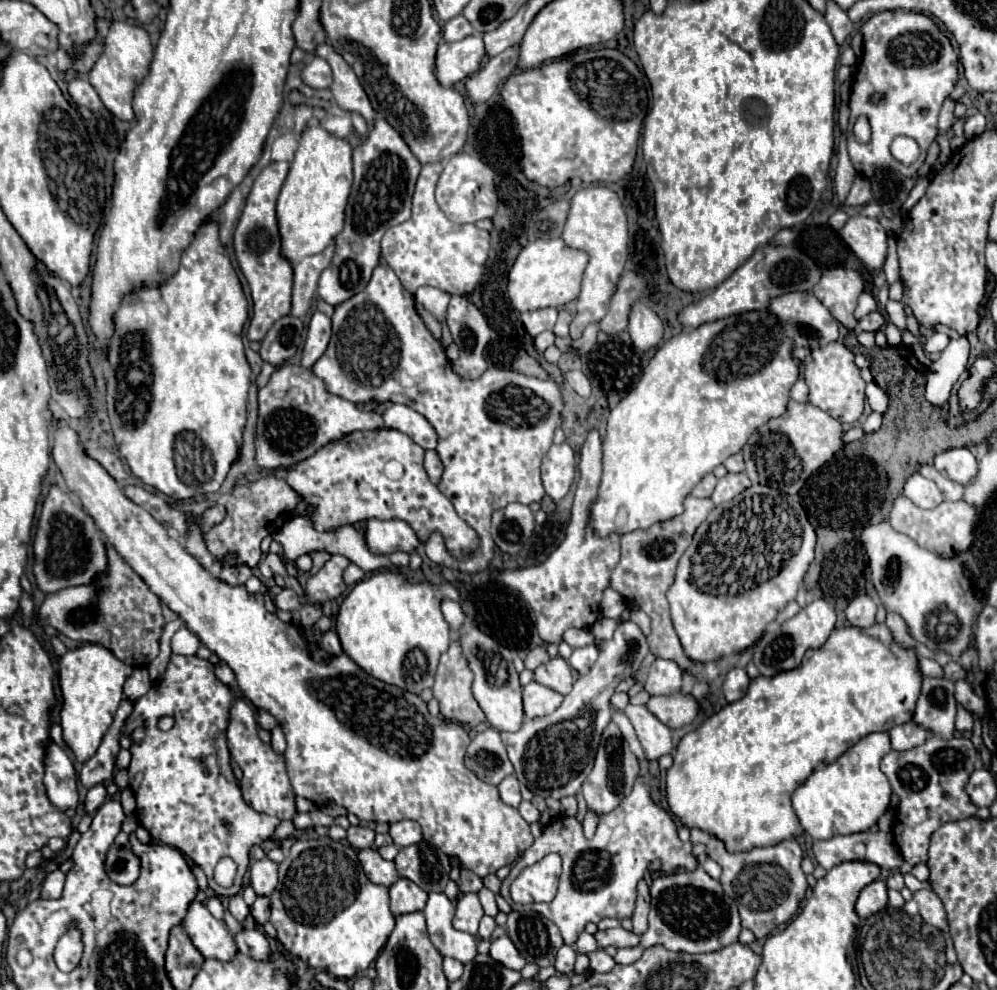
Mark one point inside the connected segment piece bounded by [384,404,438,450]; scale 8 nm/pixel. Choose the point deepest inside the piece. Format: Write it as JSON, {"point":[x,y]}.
{"point":[399,417]}

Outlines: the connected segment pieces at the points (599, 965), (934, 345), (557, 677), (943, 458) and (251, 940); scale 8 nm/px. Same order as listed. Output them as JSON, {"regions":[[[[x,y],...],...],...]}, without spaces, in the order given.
{"regions":[[[[602,950],[588,952],[588,958],[590,958],[590,972],[610,972],[616,966],[614,958]]],[[[934,332],[934,334],[928,338],[928,342],[926,342],[924,350],[926,350],[926,352],[942,352],[942,350],[948,346],[948,342],[950,342],[948,334]]],[[[552,658],[548,664],[536,668],[536,682],[566,696],[572,690],[574,680],[572,680],[572,670],[566,664],[566,660]]],[[[952,448],[938,454],[934,460],[934,468],[948,480],[954,480],[962,486],[972,484],[978,474],[976,458],[968,448]]],[[[252,928],[252,930],[242,930],[238,936],[236,936],[236,944],[238,944],[238,950],[242,954],[248,954],[252,956],[254,960],[264,960],[264,962],[270,962],[272,960],[272,946],[268,942],[268,938],[264,936],[264,932]]]]}

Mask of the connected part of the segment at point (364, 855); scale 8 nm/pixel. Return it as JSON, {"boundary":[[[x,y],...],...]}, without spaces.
{"boundary":[[[366,848],[366,850],[360,850],[358,854],[360,858],[360,864],[366,872],[366,876],[374,882],[374,884],[382,884],[382,886],[392,886],[400,876],[396,872],[396,866],[394,862],[388,862],[384,860],[374,848]]]}

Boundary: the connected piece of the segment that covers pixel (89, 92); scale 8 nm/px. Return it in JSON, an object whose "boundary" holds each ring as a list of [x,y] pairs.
{"boundary":[[[74,78],[68,82],[68,94],[78,106],[86,106],[92,112],[98,112],[102,108],[102,102],[96,94],[96,90],[90,86],[88,80],[84,78]]]}

